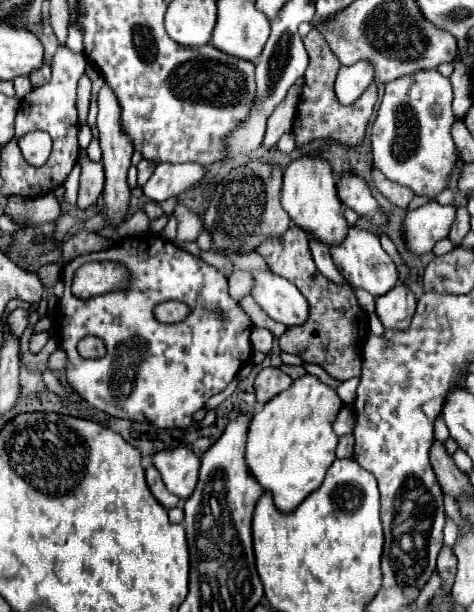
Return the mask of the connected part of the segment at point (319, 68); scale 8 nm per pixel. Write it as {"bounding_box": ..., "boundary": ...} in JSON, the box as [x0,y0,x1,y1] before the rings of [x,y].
{"bounding_box":[293,29,377,147],"boundary":[[[311,29],[303,37],[305,49],[309,53],[309,67],[305,71],[305,83],[303,83],[303,93],[297,105],[295,113],[295,123],[293,123],[293,135],[295,135],[295,145],[303,147],[315,139],[329,139],[345,147],[357,147],[363,143],[367,135],[367,125],[371,121],[371,115],[375,111],[377,103],[377,85],[371,83],[365,93],[353,103],[353,105],[341,105],[333,93],[333,83],[335,75],[339,69],[339,59],[327,49],[327,41],[323,41],[323,35],[317,29]]]}

